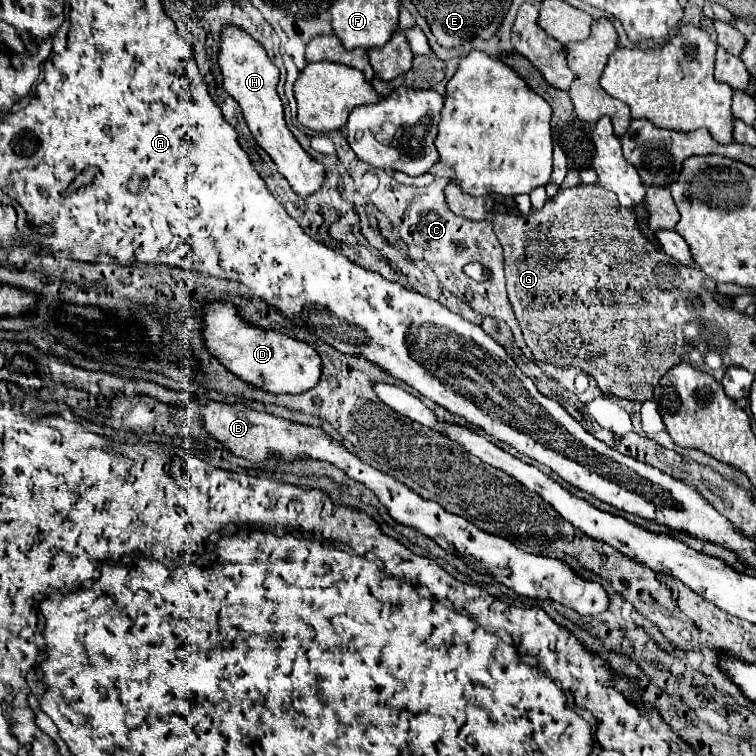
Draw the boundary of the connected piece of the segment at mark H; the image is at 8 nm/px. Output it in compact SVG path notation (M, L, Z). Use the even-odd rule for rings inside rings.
M224 24L220 30L220 52L218 52L218 64L222 68L224 76L224 90L240 104L242 114L246 118L246 124L258 142L278 170L286 176L292 190L296 194L308 196L316 192L322 186L324 180L324 166L316 162L294 138L294 134L288 130L284 120L284 108L276 92L278 84L278 68L268 58L266 50L262 50L262 44L258 44L250 34L246 34L242 28L234 24Z

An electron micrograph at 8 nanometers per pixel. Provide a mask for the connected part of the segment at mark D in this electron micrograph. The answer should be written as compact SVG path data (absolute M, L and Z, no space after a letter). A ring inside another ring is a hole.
M230 300L208 302L202 308L200 320L204 346L212 356L216 356L220 364L224 364L224 368L228 368L238 378L274 394L300 394L314 388L318 382L320 356L310 344L250 324L240 316L238 308Z

